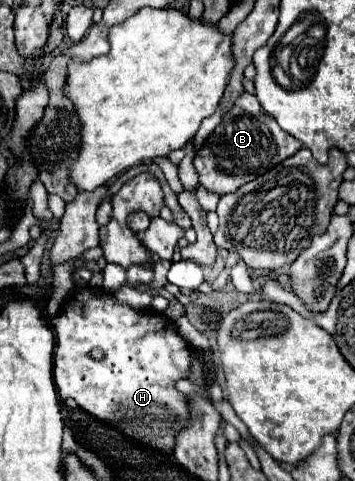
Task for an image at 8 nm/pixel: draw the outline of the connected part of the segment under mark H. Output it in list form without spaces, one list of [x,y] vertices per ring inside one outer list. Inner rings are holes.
[[[74,289],[66,301],[66,311],[56,315],[56,355],[54,355],[54,383],[58,395],[64,401],[72,397],[90,415],[108,421],[112,427],[134,437],[142,445],[172,451],[174,437],[178,429],[188,421],[186,397],[176,391],[174,381],[184,379],[190,371],[188,343],[178,335],[174,322],[162,314],[149,310],[136,310],[118,305],[114,297],[94,297],[90,289]],[[92,349],[102,349],[104,359],[94,361],[88,353]]]

